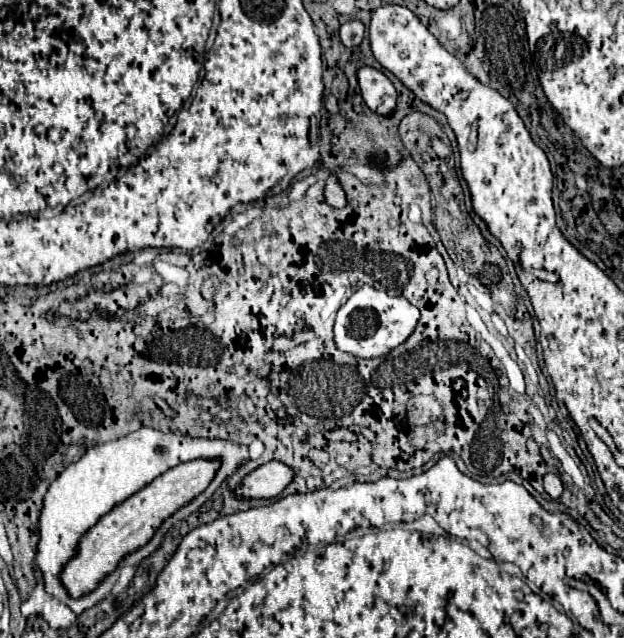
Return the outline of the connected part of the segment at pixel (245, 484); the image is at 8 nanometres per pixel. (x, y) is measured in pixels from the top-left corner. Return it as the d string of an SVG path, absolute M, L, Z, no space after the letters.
M269 461L245 475L233 493L237 499L271 499L291 483L293 475L295 471L281 461Z

